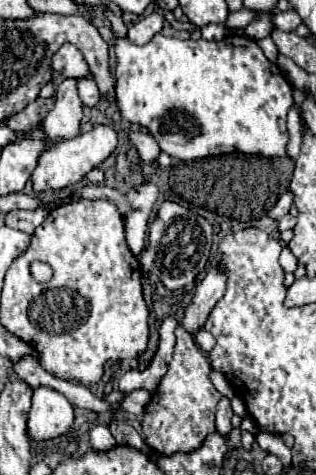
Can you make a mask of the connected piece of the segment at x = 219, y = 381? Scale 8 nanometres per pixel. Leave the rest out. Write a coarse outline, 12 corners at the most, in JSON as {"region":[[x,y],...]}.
{"region":[[211,371],[211,381],[215,389],[233,399],[233,387],[223,373]]}

